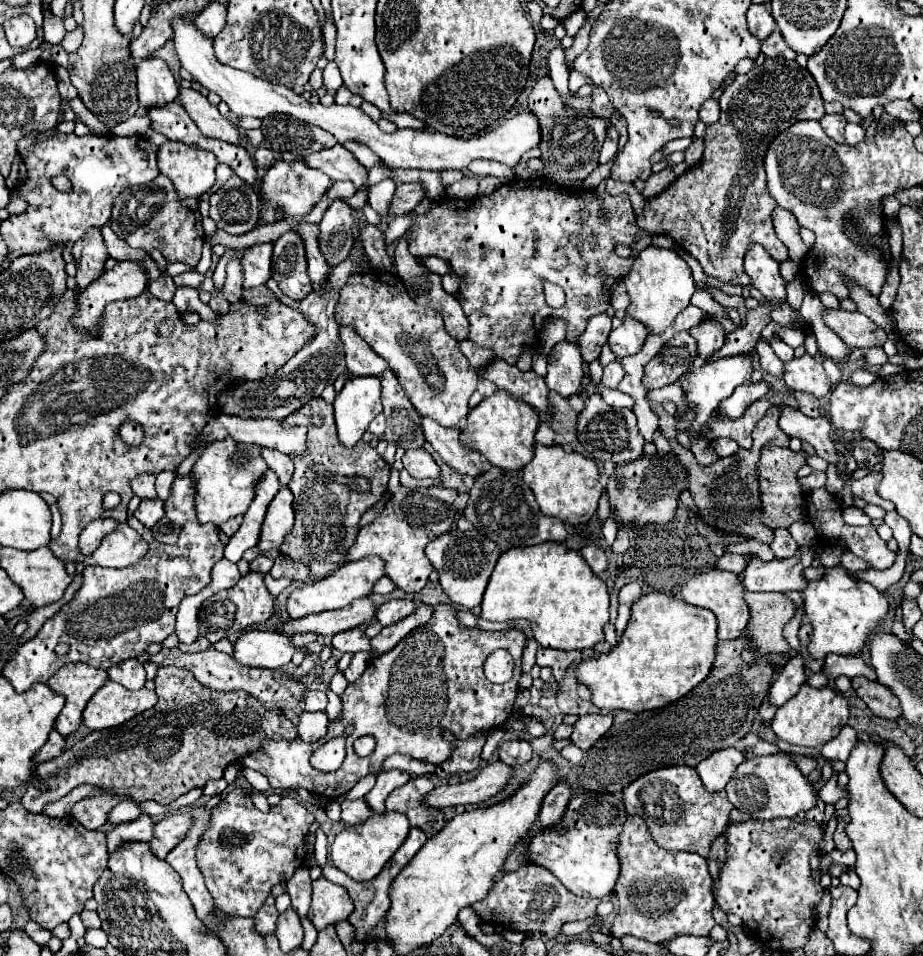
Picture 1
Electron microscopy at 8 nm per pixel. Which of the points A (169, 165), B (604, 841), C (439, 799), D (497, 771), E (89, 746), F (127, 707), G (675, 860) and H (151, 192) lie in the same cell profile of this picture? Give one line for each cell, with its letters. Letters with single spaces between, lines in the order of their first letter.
A
B
C D
E
F
G
H

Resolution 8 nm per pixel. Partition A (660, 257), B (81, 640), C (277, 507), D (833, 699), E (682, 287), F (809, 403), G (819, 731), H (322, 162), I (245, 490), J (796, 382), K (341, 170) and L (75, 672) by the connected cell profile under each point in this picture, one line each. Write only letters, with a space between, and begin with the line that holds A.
A E
B
C
D G
F
H K
I
J
L

